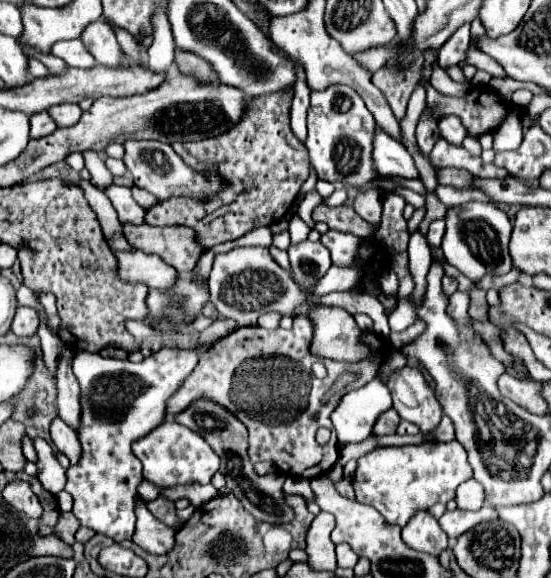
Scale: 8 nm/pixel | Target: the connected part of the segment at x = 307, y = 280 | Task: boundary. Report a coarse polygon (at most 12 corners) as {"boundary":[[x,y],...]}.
{"boundary":[[320,242],[288,248],[292,280],[310,288],[332,266]]}

